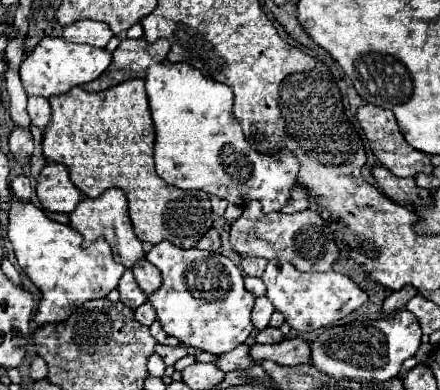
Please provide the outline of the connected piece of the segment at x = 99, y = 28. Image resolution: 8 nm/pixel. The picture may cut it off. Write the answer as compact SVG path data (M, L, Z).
M80 20L76 24L70 24L64 28L62 34L70 42L80 42L80 44L92 44L96 48L106 48L110 38L114 36L112 30L98 20Z

